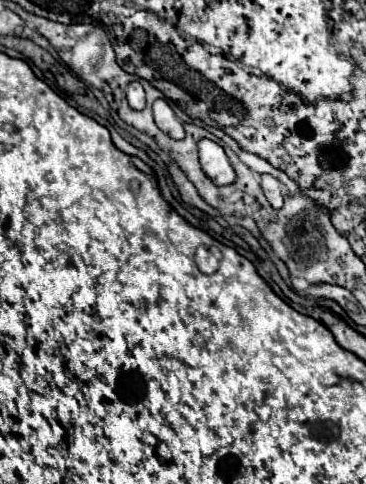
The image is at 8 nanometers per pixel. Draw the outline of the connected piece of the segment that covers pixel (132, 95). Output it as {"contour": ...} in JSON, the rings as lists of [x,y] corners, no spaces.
{"contour":[[[133,81],[129,83],[129,89],[127,89],[127,101],[133,109],[143,109],[145,107],[145,91],[141,87],[139,81]]]}

